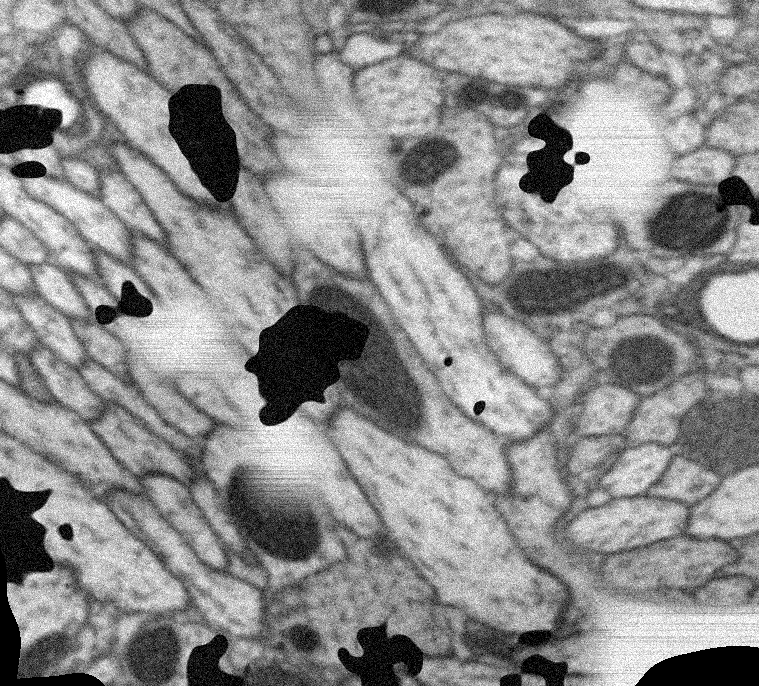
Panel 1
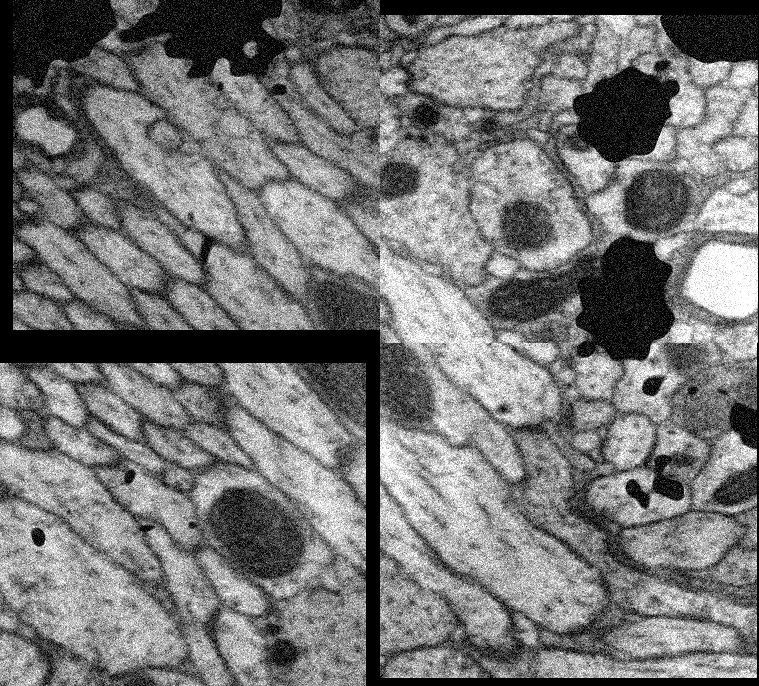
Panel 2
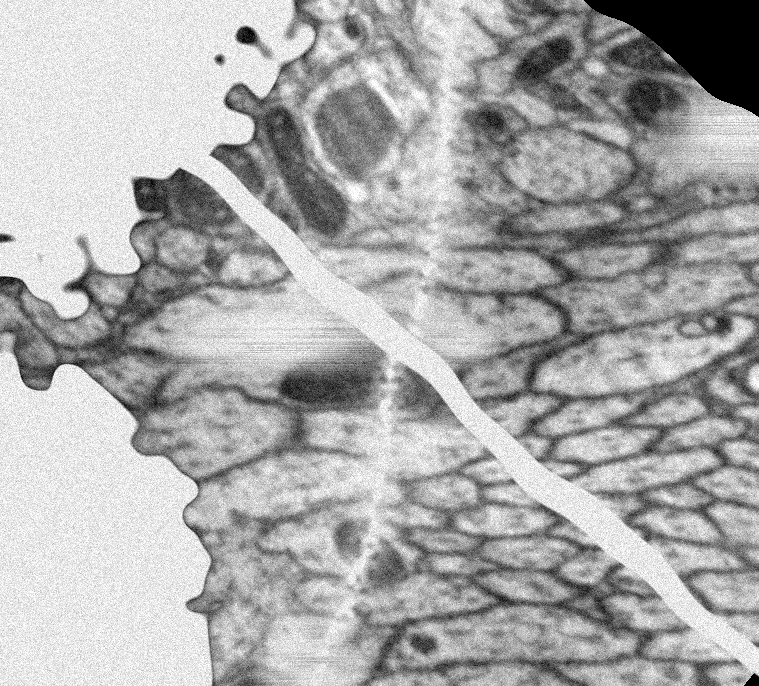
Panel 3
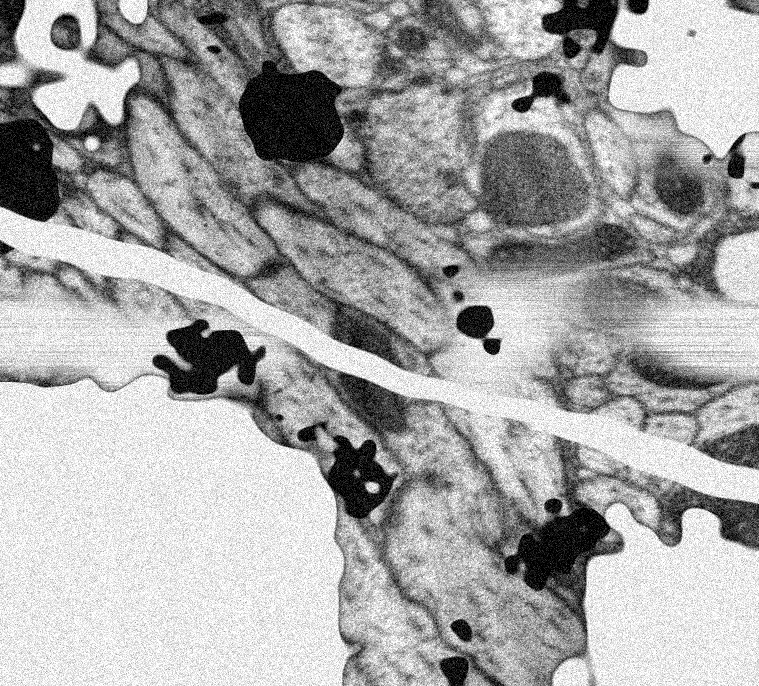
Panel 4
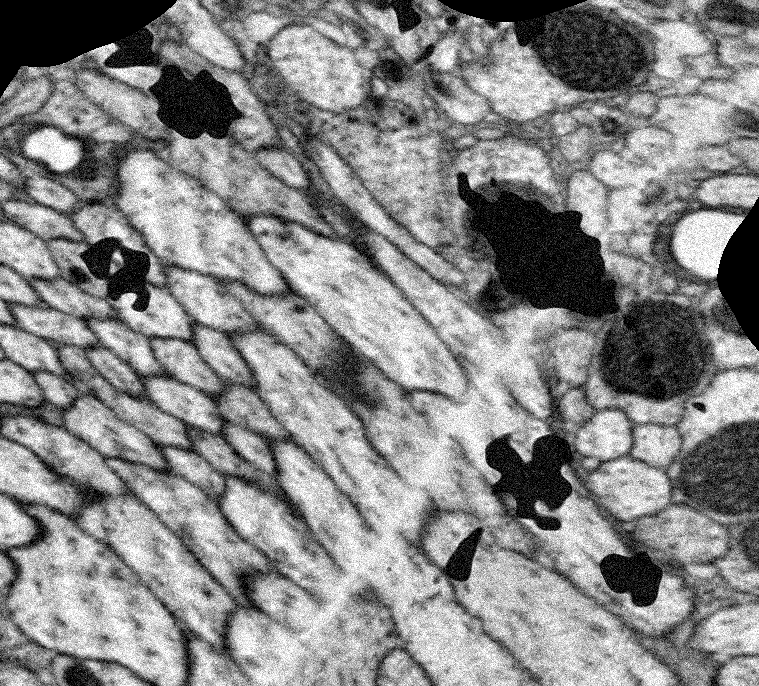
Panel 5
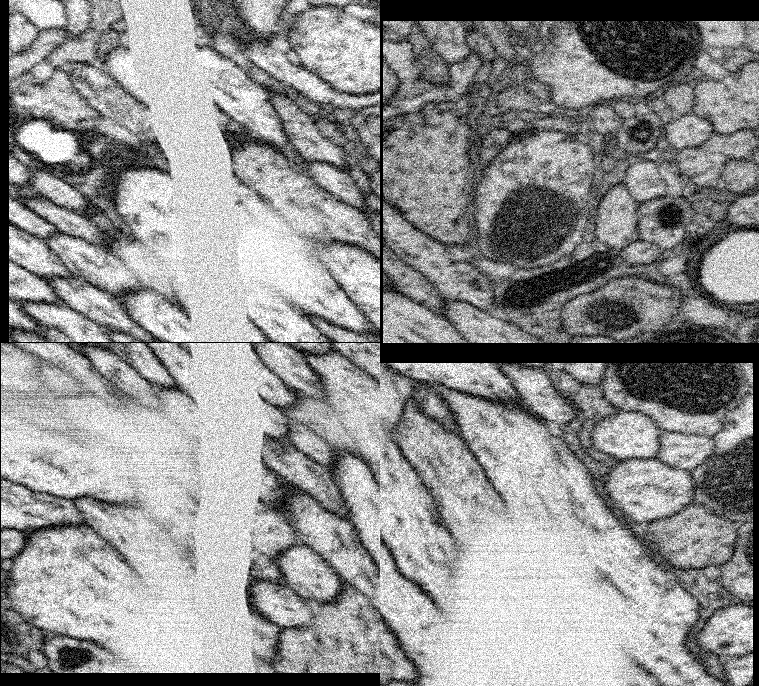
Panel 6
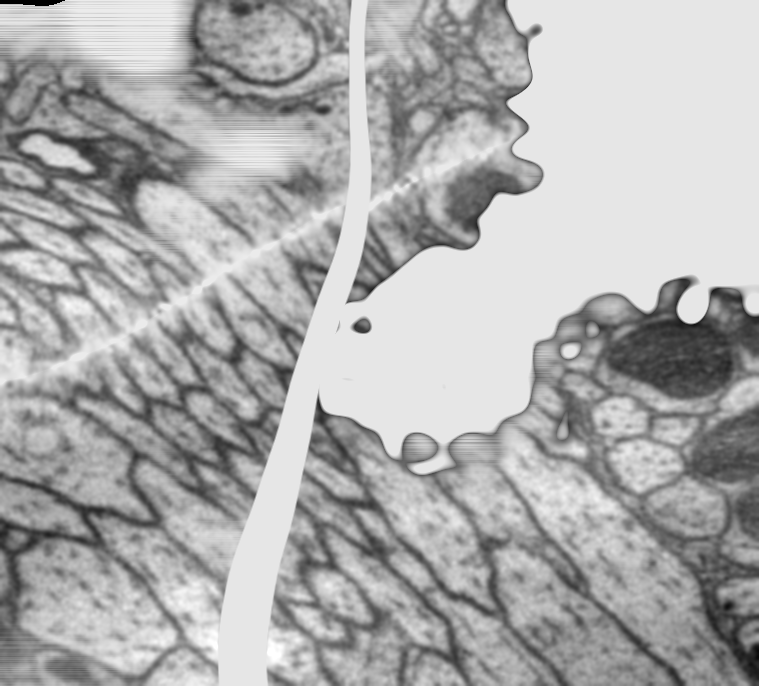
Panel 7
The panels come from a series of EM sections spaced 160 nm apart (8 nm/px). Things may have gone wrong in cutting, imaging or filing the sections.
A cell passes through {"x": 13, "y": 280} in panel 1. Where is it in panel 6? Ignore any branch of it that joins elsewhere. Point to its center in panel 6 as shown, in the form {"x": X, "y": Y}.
{"x": 82, "y": 333}

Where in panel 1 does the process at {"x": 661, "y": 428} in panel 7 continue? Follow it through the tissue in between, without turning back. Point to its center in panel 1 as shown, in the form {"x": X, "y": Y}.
{"x": 684, "y": 480}

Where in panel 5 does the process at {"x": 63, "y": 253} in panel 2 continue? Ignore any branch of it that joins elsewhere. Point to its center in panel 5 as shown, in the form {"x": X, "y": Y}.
{"x": 137, "y": 350}

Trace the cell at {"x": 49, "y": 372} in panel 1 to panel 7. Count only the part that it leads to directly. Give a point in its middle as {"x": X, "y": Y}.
{"x": 139, "y": 433}

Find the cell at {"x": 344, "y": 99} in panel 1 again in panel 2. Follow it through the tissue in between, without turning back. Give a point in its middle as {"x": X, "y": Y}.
{"x": 303, "y": 75}

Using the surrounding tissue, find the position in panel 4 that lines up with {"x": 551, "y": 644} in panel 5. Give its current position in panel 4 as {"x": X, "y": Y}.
{"x": 530, "y": 667}

